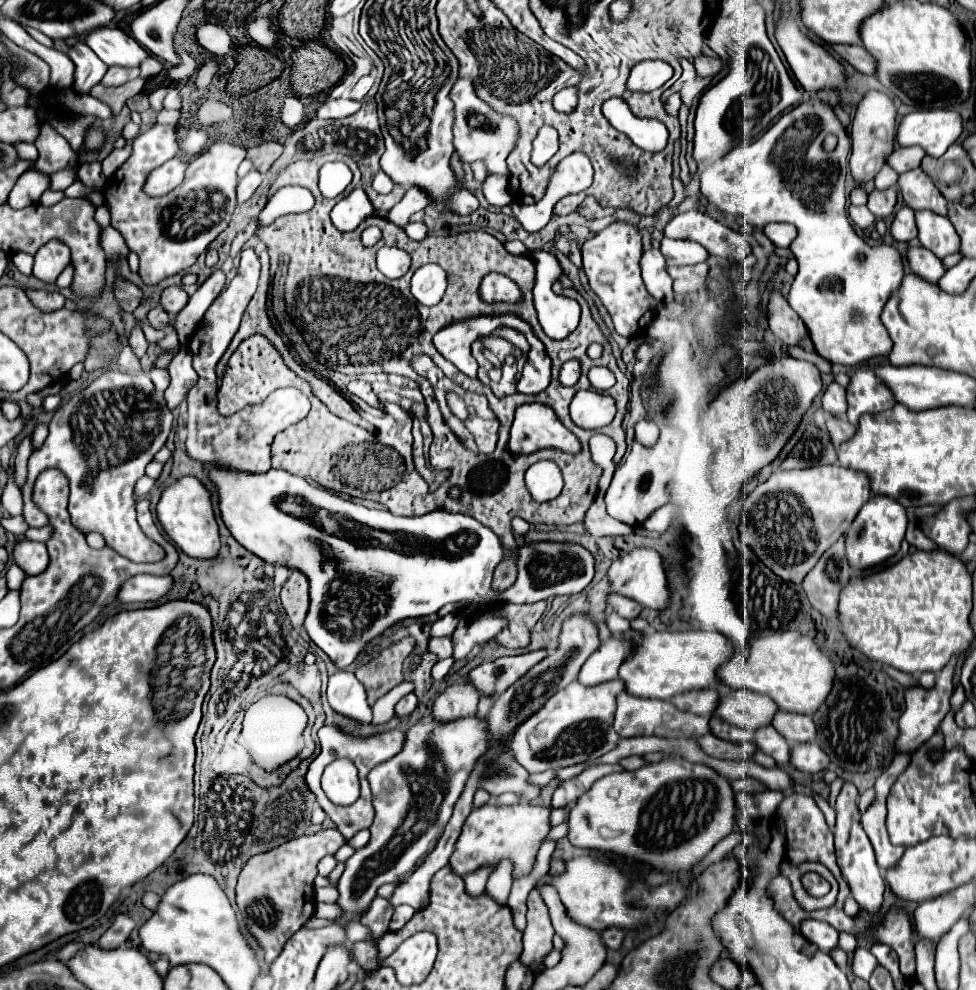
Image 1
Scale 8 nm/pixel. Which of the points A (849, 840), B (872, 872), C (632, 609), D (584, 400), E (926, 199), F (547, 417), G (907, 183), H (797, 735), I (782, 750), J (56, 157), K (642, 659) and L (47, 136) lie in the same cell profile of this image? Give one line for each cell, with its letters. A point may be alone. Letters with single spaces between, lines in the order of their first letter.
A B
C
D
E G
F
H
I
J L
K

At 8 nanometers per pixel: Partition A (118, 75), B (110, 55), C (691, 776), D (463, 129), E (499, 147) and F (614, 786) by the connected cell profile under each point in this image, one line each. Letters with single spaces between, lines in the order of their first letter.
A
B
C F
D E

